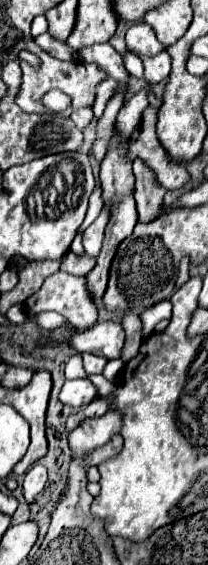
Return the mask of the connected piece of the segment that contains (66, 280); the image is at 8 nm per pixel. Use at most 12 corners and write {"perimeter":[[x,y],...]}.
{"perimeter":[[63,271],[27,301],[27,317],[55,311],[85,330],[97,309],[83,277]]}

